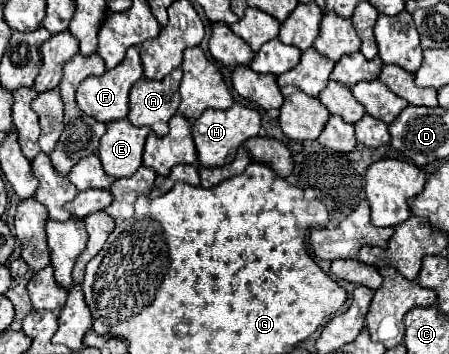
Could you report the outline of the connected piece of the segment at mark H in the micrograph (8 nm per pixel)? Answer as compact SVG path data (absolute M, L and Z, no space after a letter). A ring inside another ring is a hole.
M234 104L228 110L204 110L204 114L192 124L192 136L198 152L198 166L220 168L234 160L234 154L242 142L258 136L260 114L244 104Z

